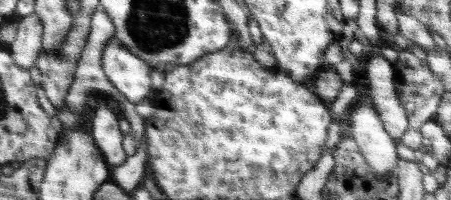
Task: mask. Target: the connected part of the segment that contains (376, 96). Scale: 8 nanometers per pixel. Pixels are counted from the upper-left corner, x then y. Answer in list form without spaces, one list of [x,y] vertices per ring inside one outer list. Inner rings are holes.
[[[376,51],[367,62],[363,63],[361,75],[367,81],[371,102],[377,114],[380,114],[384,129],[394,140],[400,140],[410,127],[407,110],[397,97],[398,86],[395,83],[392,62]]]

